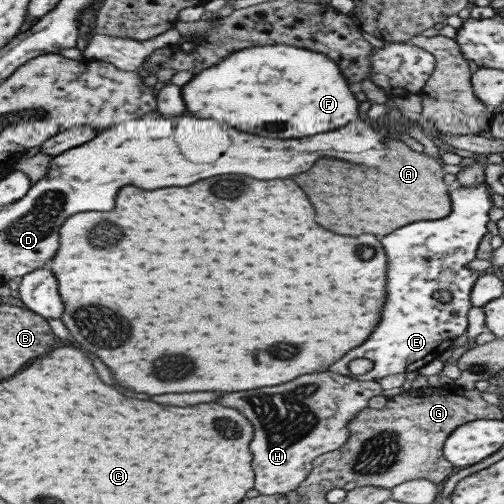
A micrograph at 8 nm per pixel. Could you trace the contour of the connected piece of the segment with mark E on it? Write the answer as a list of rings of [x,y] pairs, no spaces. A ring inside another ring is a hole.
[[[484,181],[473,187],[461,187],[453,185],[449,188],[449,198],[451,210],[445,217],[437,220],[419,220],[405,224],[391,234],[381,238],[381,244],[385,248],[385,254],[389,258],[389,268],[387,268],[387,302],[381,314],[381,322],[377,324],[377,330],[365,344],[359,348],[353,348],[353,352],[347,352],[337,364],[329,366],[331,372],[343,374],[357,381],[379,381],[385,376],[410,373],[413,370],[425,367],[431,360],[443,358],[450,349],[450,346],[457,337],[461,336],[467,326],[467,310],[471,308],[469,294],[475,279],[479,276],[479,271],[474,271],[467,267],[471,260],[475,260],[475,252],[479,240],[487,234],[485,224],[489,222],[487,212],[493,206],[489,198],[489,185]],[[435,290],[445,290],[449,292],[451,299],[448,302],[439,302],[431,294]],[[355,358],[367,358],[373,366],[365,374],[353,376],[347,370],[347,364]]]

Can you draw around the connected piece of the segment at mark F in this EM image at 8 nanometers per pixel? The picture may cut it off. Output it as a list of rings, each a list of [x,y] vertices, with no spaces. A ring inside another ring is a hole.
[[[273,44],[239,50],[227,60],[201,70],[181,86],[181,98],[195,118],[211,118],[241,132],[285,140],[331,132],[353,120],[358,108],[354,88],[327,56]]]

